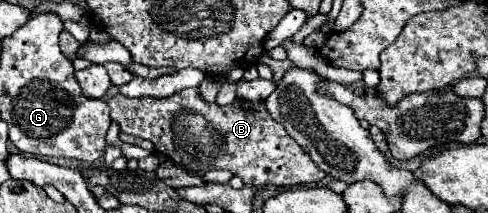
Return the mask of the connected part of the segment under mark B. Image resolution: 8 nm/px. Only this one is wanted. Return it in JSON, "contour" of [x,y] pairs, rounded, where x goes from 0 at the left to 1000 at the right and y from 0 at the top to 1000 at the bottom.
{"contour":[[[398,408],[332,465],[266,465],[242,437],[221,493],[225,549],[246,587],[246,615],[311,662],[324,718],[336,718],[393,822],[418,822],[434,793],[467,793],[488,822],[500,869],[520,878],[602,878],[652,859],[668,831],[668,812],[627,737],[619,690],[598,671],[586,606],[553,549],[537,474],[486,465],[475,493],[451,502],[443,484],[422,484],[406,408]]]}

